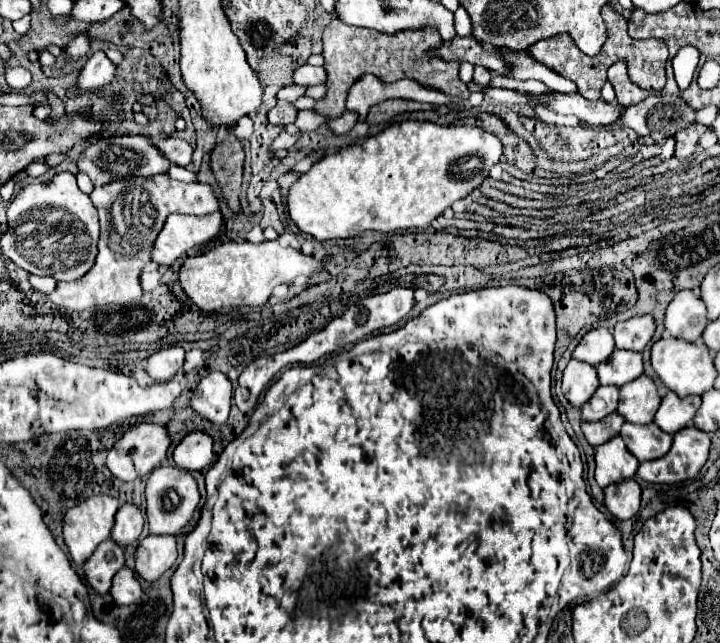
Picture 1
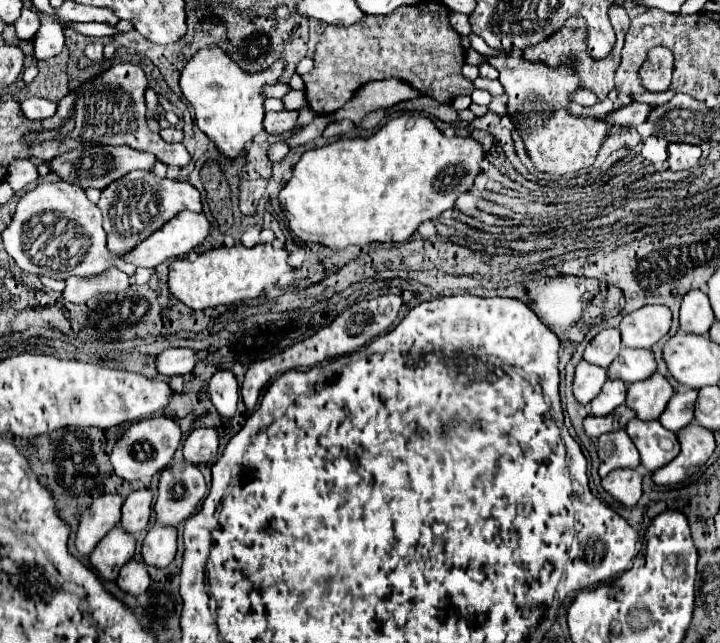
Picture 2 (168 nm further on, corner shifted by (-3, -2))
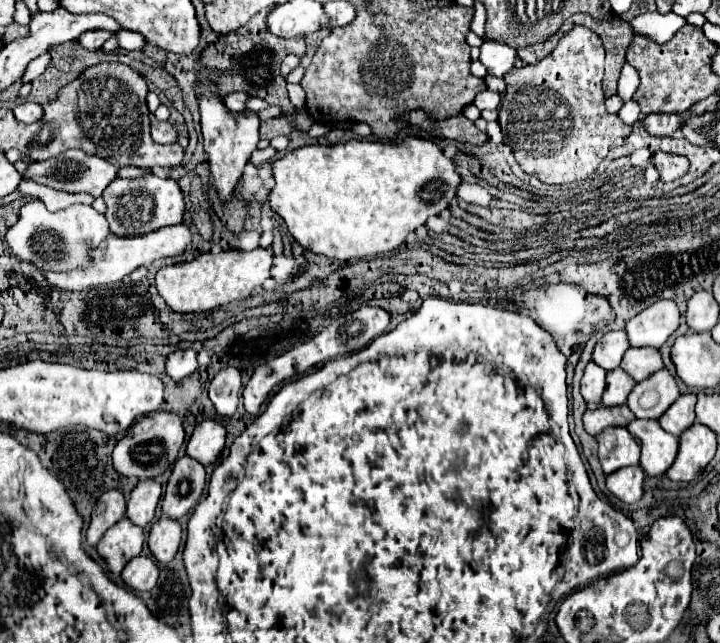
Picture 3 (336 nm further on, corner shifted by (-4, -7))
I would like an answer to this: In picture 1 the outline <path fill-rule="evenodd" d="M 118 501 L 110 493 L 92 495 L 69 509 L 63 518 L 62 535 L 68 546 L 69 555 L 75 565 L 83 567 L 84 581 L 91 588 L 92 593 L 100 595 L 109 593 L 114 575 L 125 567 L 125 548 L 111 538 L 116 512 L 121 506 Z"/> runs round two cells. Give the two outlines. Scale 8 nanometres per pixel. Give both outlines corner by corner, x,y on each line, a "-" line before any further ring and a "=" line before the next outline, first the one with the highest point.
103,492
102,494
92,495
89,499
82,501
66,512
63,518
62,535
75,565
83,566
90,554
94,553
96,547
106,539
111,538
116,512
121,506
118,501
112,494
=
112,538
106,539
96,547
88,560
83,563
84,581
91,588
92,593
105,595
109,593
111,581
117,571
125,567
125,548
114,542

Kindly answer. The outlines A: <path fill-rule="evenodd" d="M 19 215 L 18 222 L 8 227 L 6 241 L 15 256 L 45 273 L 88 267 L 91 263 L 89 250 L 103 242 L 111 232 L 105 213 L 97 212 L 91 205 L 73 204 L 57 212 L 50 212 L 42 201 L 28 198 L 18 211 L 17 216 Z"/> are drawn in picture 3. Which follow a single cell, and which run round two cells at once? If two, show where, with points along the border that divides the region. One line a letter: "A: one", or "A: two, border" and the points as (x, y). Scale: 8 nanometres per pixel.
A: one

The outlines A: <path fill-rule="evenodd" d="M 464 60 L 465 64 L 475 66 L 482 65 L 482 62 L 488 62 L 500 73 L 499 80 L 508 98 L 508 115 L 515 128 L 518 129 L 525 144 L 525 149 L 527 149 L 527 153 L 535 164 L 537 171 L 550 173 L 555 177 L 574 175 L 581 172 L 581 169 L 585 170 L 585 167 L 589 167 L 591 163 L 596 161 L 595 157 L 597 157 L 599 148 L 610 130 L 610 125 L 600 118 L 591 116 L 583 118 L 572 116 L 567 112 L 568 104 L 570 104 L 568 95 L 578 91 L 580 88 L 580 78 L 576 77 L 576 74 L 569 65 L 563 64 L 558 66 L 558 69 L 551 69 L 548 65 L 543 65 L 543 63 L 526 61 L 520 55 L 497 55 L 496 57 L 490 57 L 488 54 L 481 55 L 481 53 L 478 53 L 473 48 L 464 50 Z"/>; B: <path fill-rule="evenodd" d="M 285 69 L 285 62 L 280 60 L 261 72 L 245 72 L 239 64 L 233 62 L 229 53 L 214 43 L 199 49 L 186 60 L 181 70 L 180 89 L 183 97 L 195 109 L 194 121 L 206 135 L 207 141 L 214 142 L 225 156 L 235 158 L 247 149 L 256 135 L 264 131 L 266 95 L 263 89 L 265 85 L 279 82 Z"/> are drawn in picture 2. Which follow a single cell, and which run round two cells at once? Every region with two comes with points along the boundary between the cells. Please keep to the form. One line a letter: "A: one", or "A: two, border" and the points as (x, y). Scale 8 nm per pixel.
A: one
B: one

